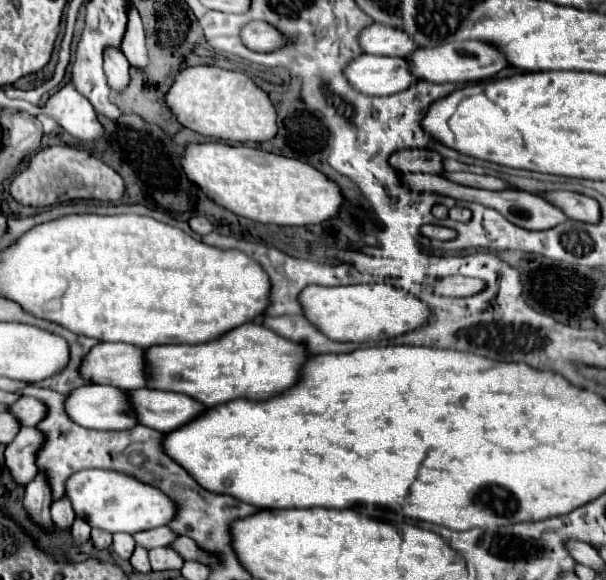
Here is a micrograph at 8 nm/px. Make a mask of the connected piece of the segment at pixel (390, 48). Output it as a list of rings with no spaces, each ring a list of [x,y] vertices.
[[[372,24],[362,30],[360,46],[366,54],[380,56],[410,56],[416,50],[416,44],[404,36],[398,28],[388,28],[386,24]]]

